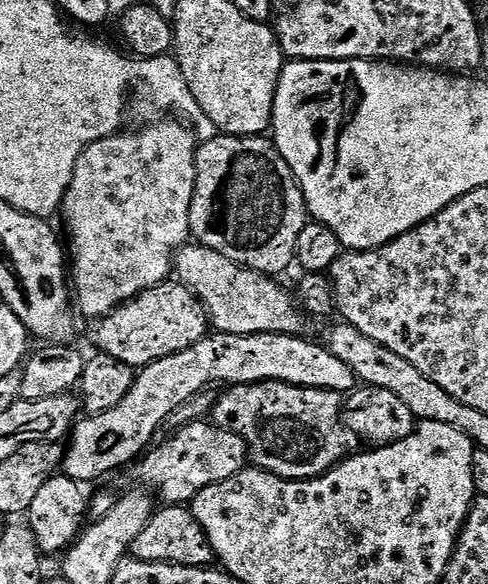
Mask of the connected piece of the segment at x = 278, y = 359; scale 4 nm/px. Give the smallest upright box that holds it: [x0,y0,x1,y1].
[63,332,358,482]

